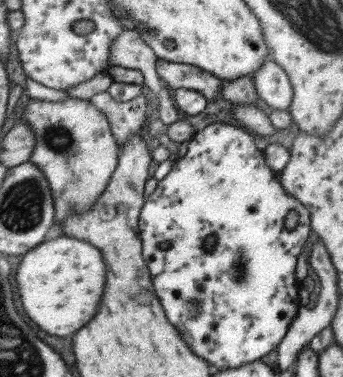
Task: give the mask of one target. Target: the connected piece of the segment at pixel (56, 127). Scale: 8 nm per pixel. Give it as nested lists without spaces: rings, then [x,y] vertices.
[[[69,98],[60,101],[60,102],[47,102],[42,101],[39,99],[26,99],[27,100],[27,106],[24,109],[21,122],[25,123],[26,125],[30,126],[30,129],[32,130],[33,136],[36,140],[36,145],[33,151],[31,151],[31,155],[29,155],[28,161],[32,163],[32,165],[35,165],[42,173],[43,176],[46,178],[46,181],[48,182],[48,186],[50,189],[50,197],[53,200],[53,207],[54,207],[54,225],[52,227],[52,234],[54,236],[63,236],[58,233],[58,229],[56,229],[56,226],[69,215],[69,213],[85,213],[85,211],[89,211],[91,209],[91,205],[97,201],[97,197],[103,193],[103,189],[105,189],[105,185],[109,182],[109,179],[112,177],[113,171],[116,169],[117,166],[117,153],[119,153],[120,147],[116,143],[116,139],[113,138],[110,124],[107,122],[107,119],[100,113],[99,110],[97,110],[91,102],[87,100],[81,100],[81,99],[75,99],[75,98]]]

